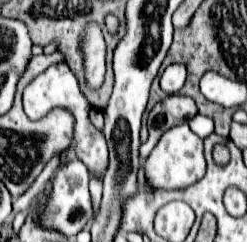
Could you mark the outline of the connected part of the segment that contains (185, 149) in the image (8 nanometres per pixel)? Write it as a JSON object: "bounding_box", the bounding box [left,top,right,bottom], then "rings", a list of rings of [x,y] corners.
{"bounding_box":[144,122,206,190],"rings":[[[186,122],[172,126],[162,134],[154,150],[144,162],[144,174],[146,174],[146,186],[152,190],[184,190],[186,186],[192,186],[194,182],[202,180],[206,174],[206,160],[204,160],[204,146],[202,138],[198,138]]]}

